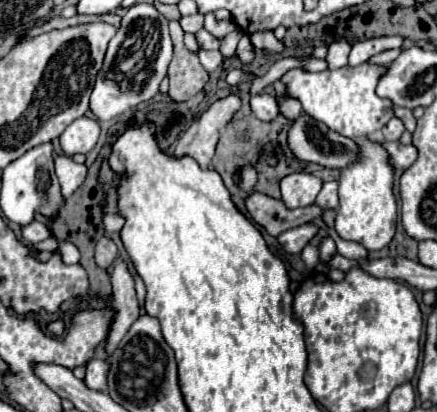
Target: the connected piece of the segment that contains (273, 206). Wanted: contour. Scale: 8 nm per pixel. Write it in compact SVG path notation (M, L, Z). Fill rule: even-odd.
M253 192L245 200L245 208L251 214L251 218L263 226L271 236L277 236L289 228L301 226L311 222L313 218L321 216L321 208L317 204L289 210L281 200L269 198L261 192Z

